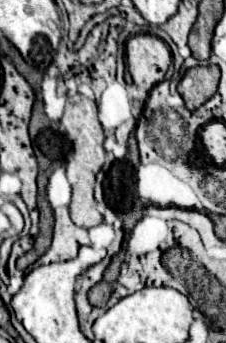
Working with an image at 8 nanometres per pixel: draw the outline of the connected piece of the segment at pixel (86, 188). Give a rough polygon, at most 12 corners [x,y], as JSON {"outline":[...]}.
{"outline":[[80,94],[61,124],[71,154],[71,220],[101,224],[95,176],[105,164],[105,134],[95,100]]}

